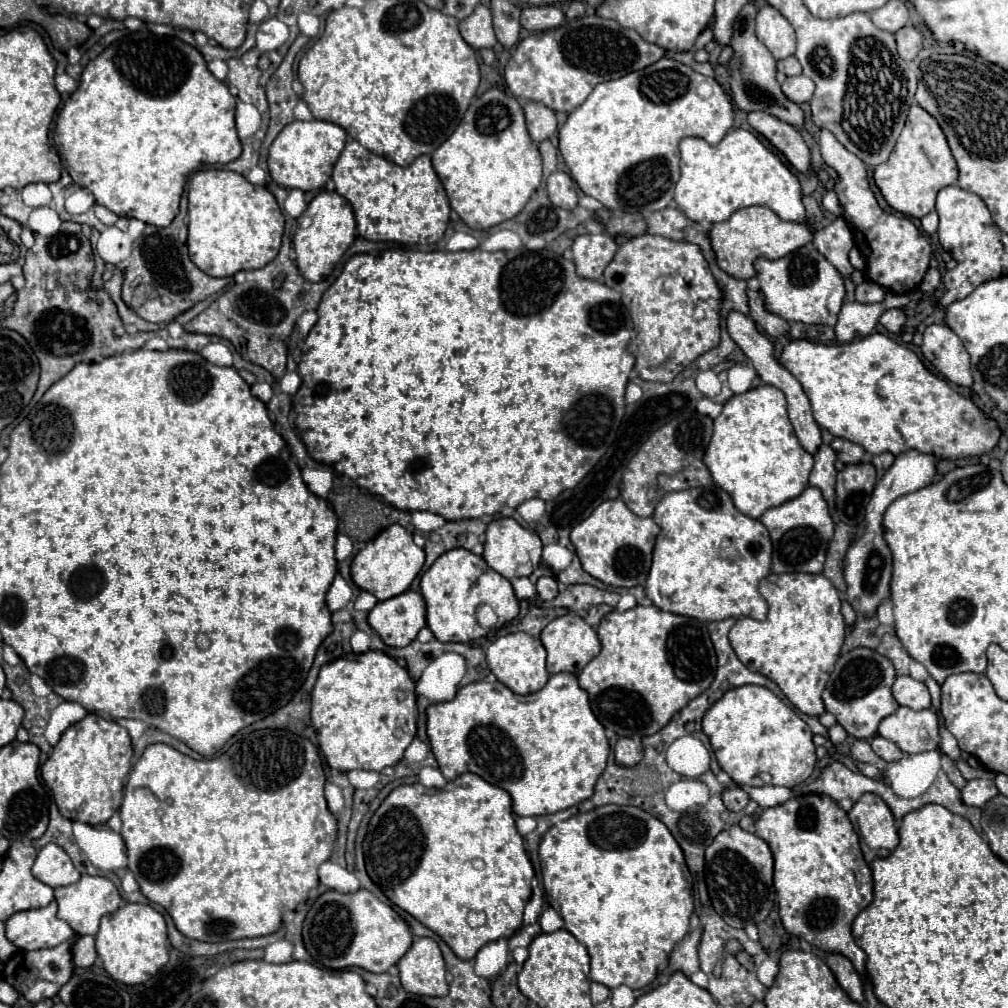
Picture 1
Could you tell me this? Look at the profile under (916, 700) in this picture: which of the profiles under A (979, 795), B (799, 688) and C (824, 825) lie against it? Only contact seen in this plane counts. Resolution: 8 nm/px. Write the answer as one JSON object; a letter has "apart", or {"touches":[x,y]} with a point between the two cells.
{"A":"apart","B":"apart","C":"apart"}

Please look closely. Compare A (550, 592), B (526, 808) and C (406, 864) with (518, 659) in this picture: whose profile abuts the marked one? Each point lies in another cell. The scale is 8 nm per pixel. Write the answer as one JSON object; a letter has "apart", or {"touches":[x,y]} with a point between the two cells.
{"A":"apart","B":{"touches":[522,694]},"C":"apart"}

